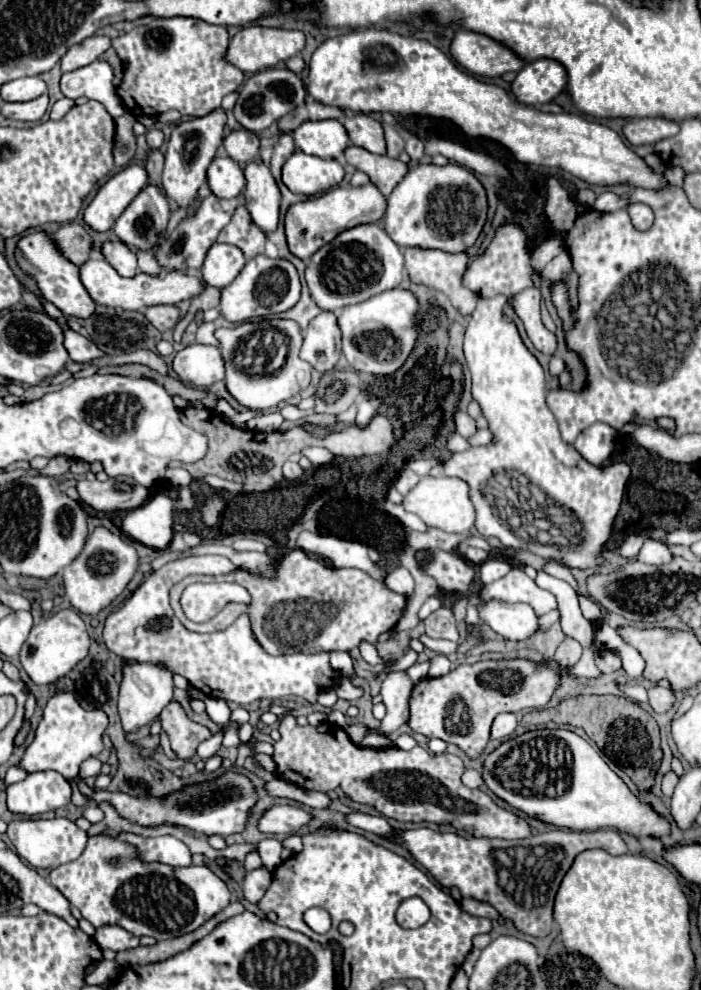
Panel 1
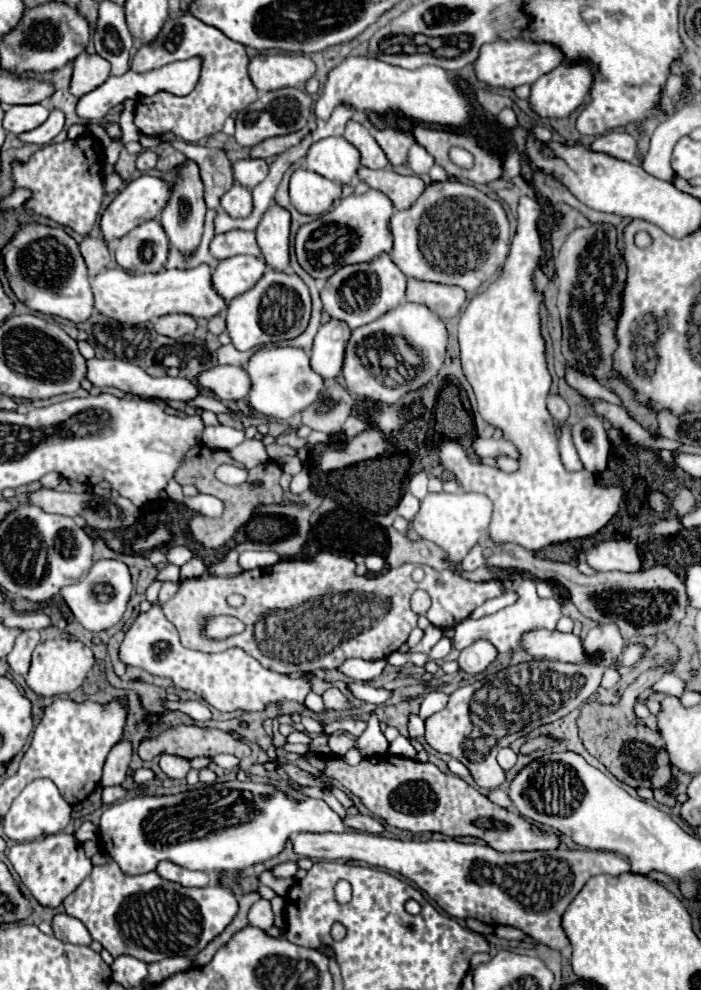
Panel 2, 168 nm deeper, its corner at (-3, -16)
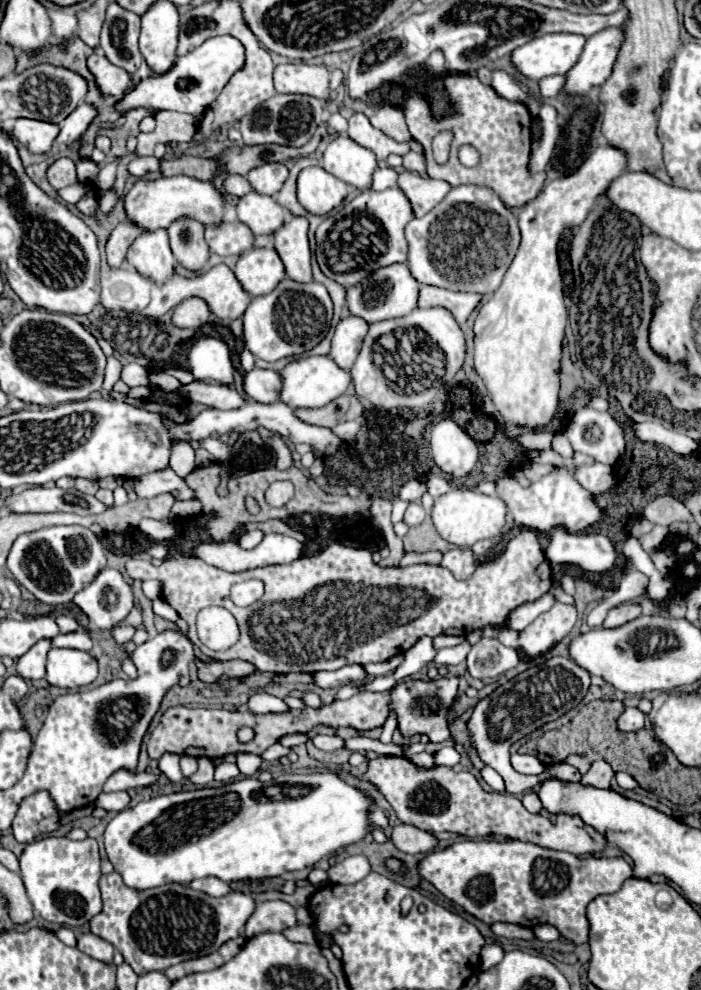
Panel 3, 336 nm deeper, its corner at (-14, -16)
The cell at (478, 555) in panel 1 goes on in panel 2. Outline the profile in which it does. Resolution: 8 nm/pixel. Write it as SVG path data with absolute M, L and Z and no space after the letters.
M475 546L475 548L463 558L463 570L465 570L465 572L473 572L473 570L481 568L483 564L485 564L485 560L483 560L483 556L481 556L481 548L479 548L479 546Z

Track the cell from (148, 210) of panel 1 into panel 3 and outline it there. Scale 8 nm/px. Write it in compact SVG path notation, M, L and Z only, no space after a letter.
M166 230L144 232L142 236L138 236L132 242L126 260L154 284L164 284L166 280L170 280L176 268L176 258L172 256Z

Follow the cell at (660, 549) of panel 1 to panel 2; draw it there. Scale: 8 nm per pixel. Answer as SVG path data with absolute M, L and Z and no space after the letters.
M629 540L601 542L595 548L583 552L589 566L597 570L619 570L619 572L639 572L643 568L643 558L637 544Z

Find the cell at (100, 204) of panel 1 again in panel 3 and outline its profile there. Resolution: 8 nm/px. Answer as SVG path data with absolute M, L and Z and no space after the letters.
M190 176L138 180L134 188L126 194L124 204L126 204L128 218L144 230L168 228L174 220L180 220L180 218L192 218L204 226L218 226L224 214L222 192L212 182L196 180Z

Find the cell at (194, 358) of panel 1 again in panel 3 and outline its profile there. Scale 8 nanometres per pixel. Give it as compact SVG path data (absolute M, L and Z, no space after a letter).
M254 368L244 376L244 390L256 402L262 402L262 404L276 402L282 390L282 376L276 370Z

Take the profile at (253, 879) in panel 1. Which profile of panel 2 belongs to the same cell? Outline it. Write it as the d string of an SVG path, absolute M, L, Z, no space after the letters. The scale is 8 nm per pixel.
M261 898L251 906L251 910L249 910L249 924L251 926L267 930L269 926L273 926L273 920L275 920L275 914L271 910L271 902L269 900Z

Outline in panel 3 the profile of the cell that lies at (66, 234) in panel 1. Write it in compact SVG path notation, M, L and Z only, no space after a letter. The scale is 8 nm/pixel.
M124 220L122 224L118 224L106 244L106 256L108 256L108 264L114 268L120 268L122 262L126 260L126 252L130 248L130 244L142 234L142 228L138 224L134 224L132 220Z

